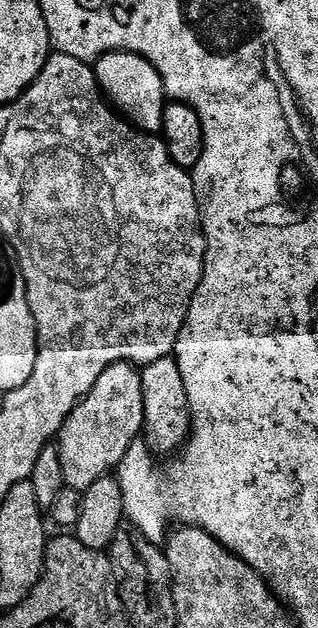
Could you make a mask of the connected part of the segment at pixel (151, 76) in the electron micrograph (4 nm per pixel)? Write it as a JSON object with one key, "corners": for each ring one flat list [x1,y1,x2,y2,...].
{"corners":[[111,51,96,60,94,70,101,93,123,118,140,131,160,135,166,96,158,69,154,69,146,57,129,51]]}

